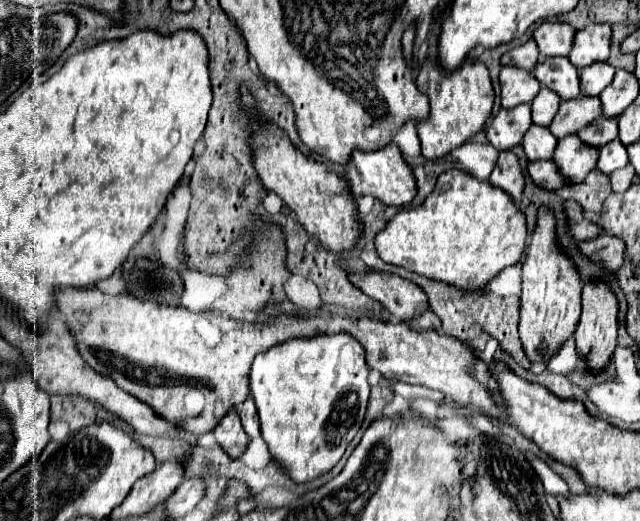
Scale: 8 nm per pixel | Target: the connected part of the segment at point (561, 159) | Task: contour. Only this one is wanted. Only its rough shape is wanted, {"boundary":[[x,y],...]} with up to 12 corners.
{"boundary":[[576,134],[560,138],[552,156],[568,186],[594,170],[598,148]]}

